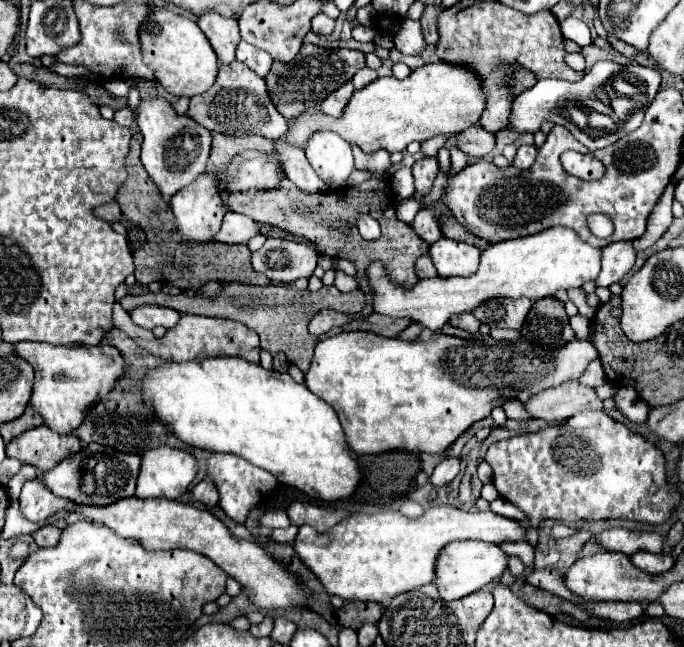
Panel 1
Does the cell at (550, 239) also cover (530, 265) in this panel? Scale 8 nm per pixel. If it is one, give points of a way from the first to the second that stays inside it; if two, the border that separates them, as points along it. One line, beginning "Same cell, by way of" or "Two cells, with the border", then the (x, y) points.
Same cell, by way of (544, 253)

